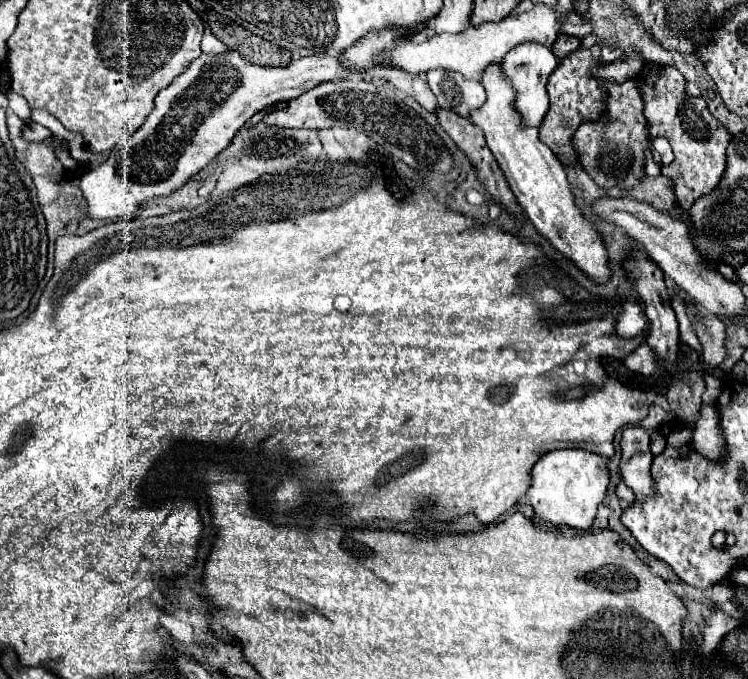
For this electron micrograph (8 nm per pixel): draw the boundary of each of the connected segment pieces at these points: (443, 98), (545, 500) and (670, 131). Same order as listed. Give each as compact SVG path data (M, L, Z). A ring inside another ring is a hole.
M428 71L428 85L438 99L440 109L456 111L466 119L486 101L486 91L480 83L468 81L454 71Z
M558 449L544 453L532 467L526 503L534 513L552 525L568 525L574 529L588 529L596 517L596 507L604 501L608 487L606 461L584 449Z
M663 65L660 73L641 74L640 89L644 99L644 115L650 123L650 137L666 137L674 151L674 161L662 167L662 173L674 181L676 199L684 211L696 203L696 199L710 195L724 177L726 171L726 147L732 139L728 129L708 111L704 99L686 97L684 76L670 65Z

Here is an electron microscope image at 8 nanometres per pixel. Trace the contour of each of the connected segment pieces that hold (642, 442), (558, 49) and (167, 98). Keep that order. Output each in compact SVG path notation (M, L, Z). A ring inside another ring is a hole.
M642 427L624 429L620 449L622 459L618 465L618 473L622 483L626 483L636 495L648 495L648 491L652 491L652 481L648 475L652 465L648 431Z
M560 35L560 37L556 39L552 51L554 51L554 55L556 55L558 59L564 59L566 55L570 55L570 51L576 51L576 49L580 49L580 39L570 37L570 35Z
M228 51L228 55L202 53L198 59L190 63L190 67L182 75L178 75L164 91L156 95L156 107L148 115L144 125L130 139L118 143L112 149L106 163L82 175L78 187L86 201L84 215L90 219L116 219L124 215L128 217L136 209L140 209L142 203L156 197L168 197L170 193L180 189L188 179L192 179L202 167L206 167L222 149L226 149L230 139L252 115L260 113L270 105L292 101L322 82L346 78L348 71L338 65L336 57L329 55L302 57L286 67L258 67L236 55L236 51Z

